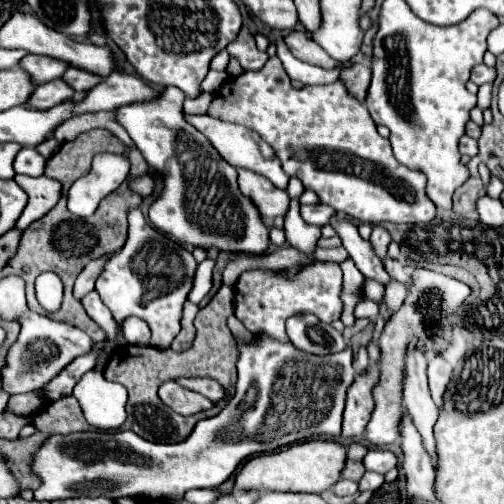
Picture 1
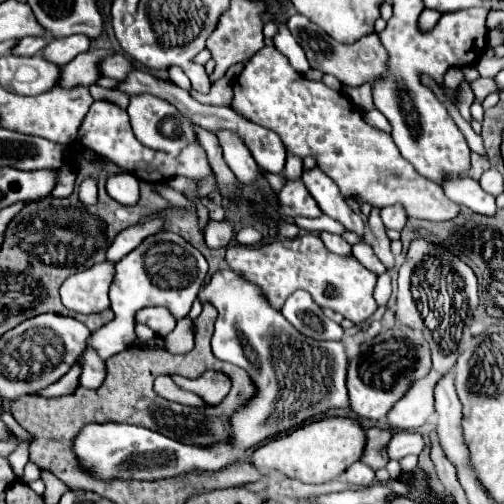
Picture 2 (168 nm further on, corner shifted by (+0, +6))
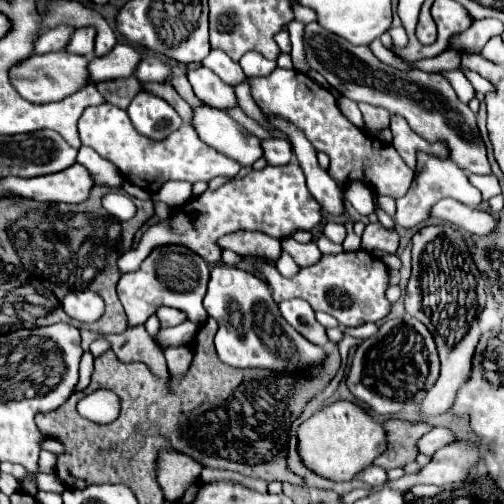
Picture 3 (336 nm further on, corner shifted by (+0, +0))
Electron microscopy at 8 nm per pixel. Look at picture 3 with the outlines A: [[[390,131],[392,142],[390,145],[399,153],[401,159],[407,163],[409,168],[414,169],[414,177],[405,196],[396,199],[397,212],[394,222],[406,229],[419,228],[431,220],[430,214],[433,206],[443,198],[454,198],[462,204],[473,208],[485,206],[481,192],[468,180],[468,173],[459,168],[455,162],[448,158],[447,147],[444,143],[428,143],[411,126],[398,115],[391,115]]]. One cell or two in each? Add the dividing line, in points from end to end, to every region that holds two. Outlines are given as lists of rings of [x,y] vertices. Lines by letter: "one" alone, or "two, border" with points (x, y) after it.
A: two, border (447, 158), (419, 150), (415, 155), (416, 164), (414, 169)

